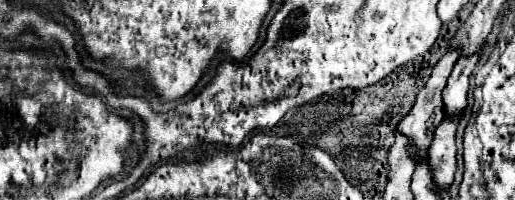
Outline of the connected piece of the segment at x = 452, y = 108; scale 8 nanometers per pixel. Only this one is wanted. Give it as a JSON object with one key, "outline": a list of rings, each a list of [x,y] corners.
{"outline":[[[479,54],[473,56],[463,56],[455,64],[449,82],[443,90],[443,110],[445,114],[461,116],[467,108],[467,90],[469,90],[469,76],[479,60]]]}

